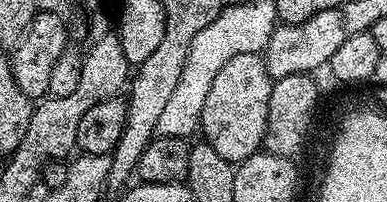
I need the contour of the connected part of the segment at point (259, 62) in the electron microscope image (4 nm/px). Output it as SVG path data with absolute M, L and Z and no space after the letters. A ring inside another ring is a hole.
M261 53L232 56L232 60L220 68L216 80L212 80L208 100L204 100L200 134L207 144L220 152L220 156L224 156L224 160L237 164L263 149L262 141L268 126L268 100L273 87Z

